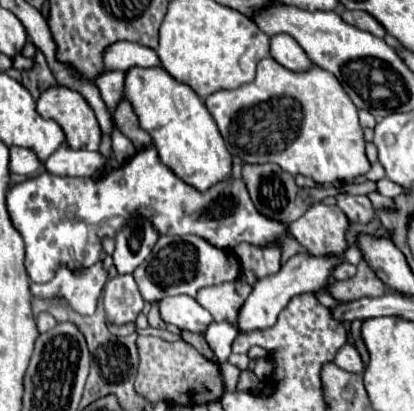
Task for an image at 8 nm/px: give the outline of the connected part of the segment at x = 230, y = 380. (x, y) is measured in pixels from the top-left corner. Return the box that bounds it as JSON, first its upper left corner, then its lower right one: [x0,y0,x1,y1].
[219,362,241,392]

